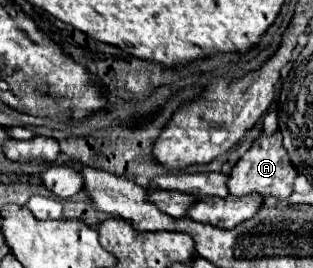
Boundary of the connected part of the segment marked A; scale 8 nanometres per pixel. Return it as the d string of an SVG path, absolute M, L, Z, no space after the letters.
M276 130L270 136L260 132L260 136L252 142L252 146L242 154L242 158L232 168L228 180L228 192L232 196L246 196L250 192L258 192L260 196L272 194L278 200L288 200L288 196L292 194L294 176L296 176L296 168L292 166L288 150L282 144L282 132Z

